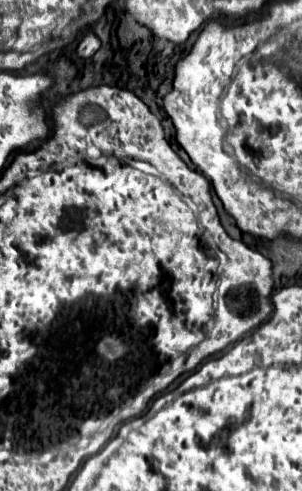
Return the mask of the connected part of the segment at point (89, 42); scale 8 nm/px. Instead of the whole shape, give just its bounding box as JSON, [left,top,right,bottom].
[78,33,100,59]

